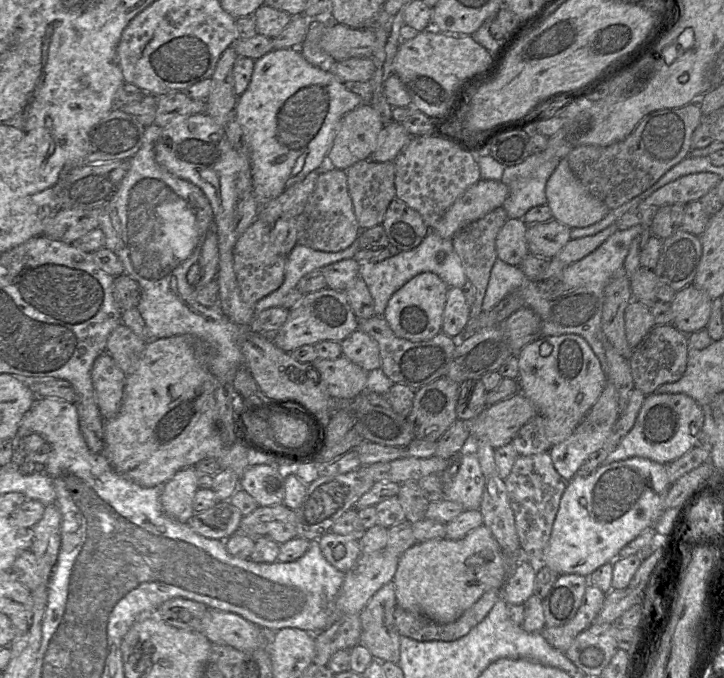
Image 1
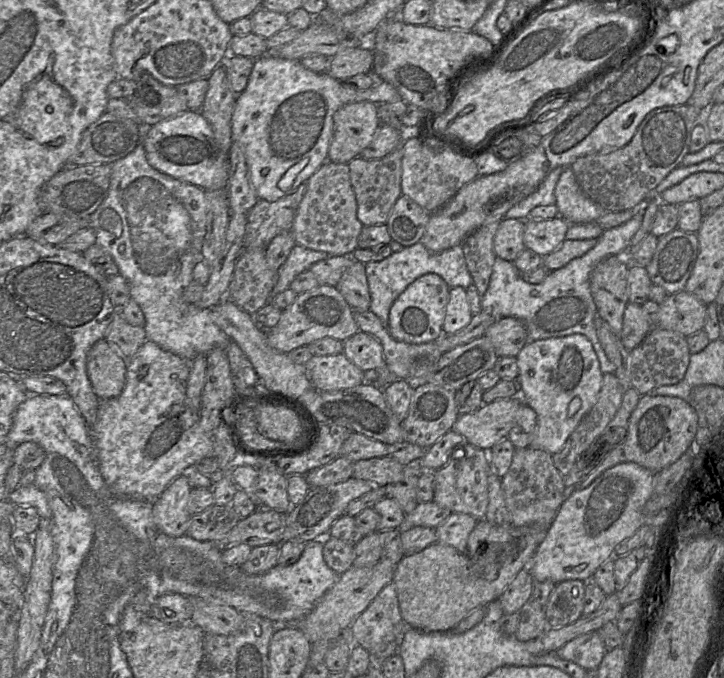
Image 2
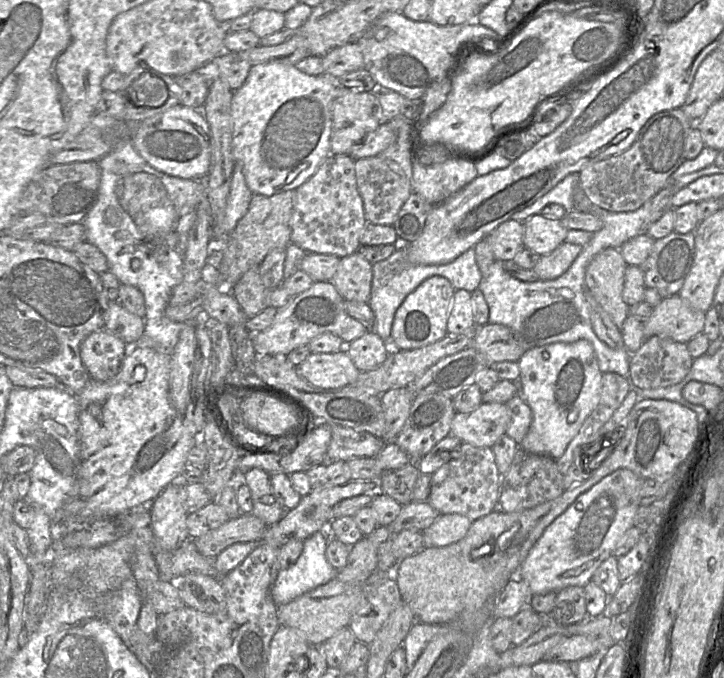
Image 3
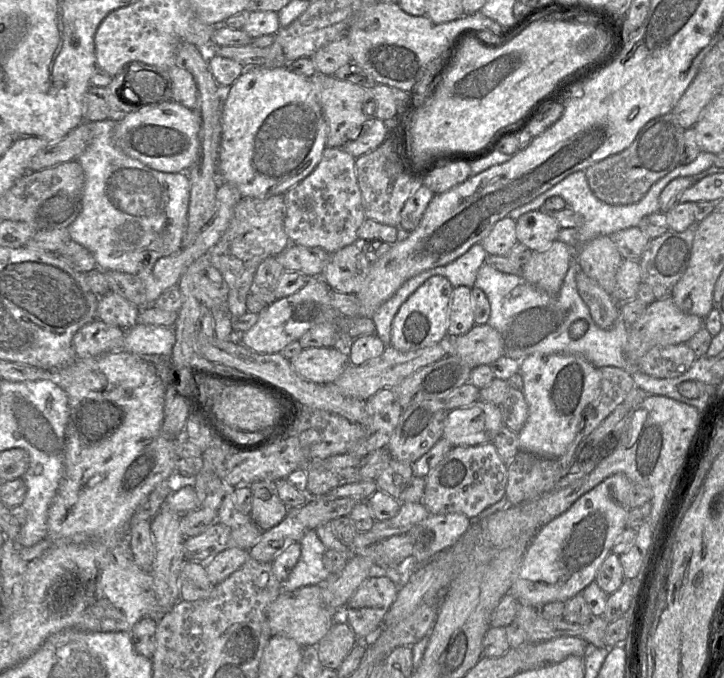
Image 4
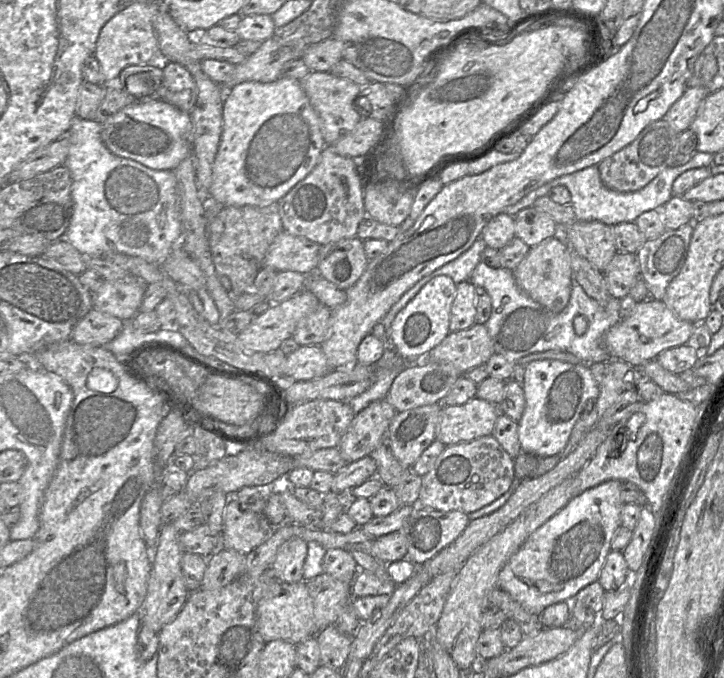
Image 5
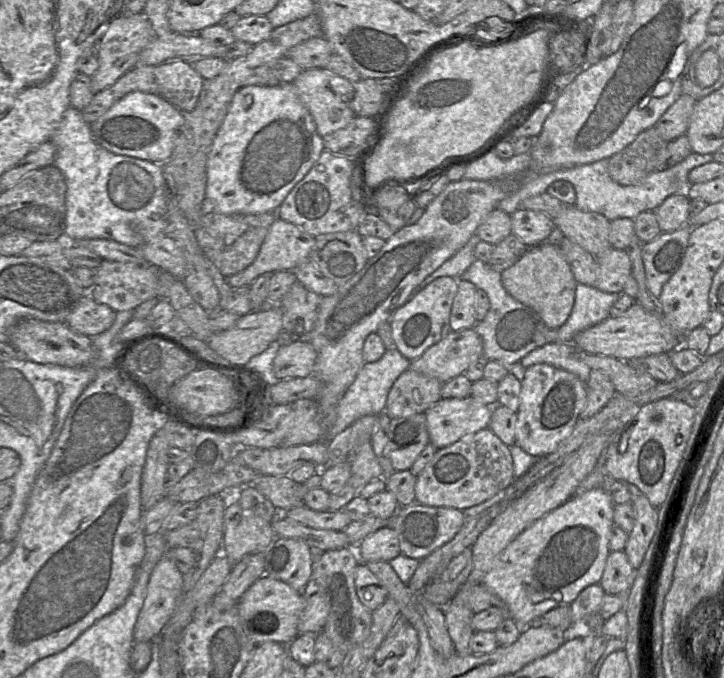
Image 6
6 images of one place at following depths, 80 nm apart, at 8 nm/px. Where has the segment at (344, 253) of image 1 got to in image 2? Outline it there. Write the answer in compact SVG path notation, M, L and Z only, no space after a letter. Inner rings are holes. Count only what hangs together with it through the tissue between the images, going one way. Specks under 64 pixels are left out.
M295 245L284 264L278 269L278 281L270 292L267 304L271 304L271 300L279 293L290 289L290 285L296 276L306 270L310 270L310 267L315 262L329 257L331 257L329 253L314 251L301 245Z

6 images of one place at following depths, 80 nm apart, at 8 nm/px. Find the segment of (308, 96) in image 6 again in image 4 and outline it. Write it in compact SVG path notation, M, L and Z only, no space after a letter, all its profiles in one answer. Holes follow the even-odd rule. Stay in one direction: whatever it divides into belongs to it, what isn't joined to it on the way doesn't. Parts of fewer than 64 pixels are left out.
M319 73L308 78L312 80L316 89L327 122L327 147L341 148L347 141L359 135L362 125L367 121L364 104L369 99L373 99L373 90Z

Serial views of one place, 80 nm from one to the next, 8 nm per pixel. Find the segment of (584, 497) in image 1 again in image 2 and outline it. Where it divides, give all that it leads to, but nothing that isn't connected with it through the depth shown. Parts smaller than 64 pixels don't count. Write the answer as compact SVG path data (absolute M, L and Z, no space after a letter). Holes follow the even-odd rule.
M634 462L604 471L588 487L572 492L560 506L528 566L535 581L591 581L597 568L613 558L617 545L644 525L644 506L653 496L654 473Z

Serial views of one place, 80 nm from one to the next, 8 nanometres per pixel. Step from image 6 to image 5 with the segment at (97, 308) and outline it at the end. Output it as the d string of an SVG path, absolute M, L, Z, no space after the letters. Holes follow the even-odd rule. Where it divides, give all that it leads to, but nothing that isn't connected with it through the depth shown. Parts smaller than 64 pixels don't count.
M92 308L74 327L71 339L80 345L105 346L122 330L122 320Z

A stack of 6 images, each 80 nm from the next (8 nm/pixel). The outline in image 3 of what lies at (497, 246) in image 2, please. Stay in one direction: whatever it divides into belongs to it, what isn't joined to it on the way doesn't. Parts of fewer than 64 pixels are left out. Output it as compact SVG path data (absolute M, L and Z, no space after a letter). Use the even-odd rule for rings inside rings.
M511 219L501 223L490 234L490 245L496 260L513 260L523 245L523 224Z

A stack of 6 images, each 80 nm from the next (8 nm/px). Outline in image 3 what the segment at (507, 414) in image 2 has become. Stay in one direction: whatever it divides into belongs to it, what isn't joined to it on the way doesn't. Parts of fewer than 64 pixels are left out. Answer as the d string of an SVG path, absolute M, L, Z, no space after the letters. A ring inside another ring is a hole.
M482 402L470 413L456 412L450 435L474 447L492 447L504 434L509 410L504 403Z

